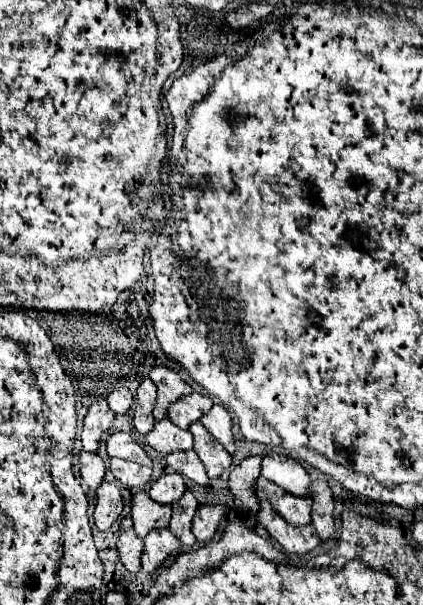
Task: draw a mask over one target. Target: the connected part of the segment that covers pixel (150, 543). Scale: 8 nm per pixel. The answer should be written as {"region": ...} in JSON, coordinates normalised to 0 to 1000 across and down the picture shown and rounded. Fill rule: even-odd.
{"region":[[[371,874],[357,878],[343,888],[343,907],[333,917],[333,931],[338,931],[338,944],[357,947],[362,940],[371,940],[400,917],[418,914],[428,907],[428,894],[400,878],[400,874]]]}

